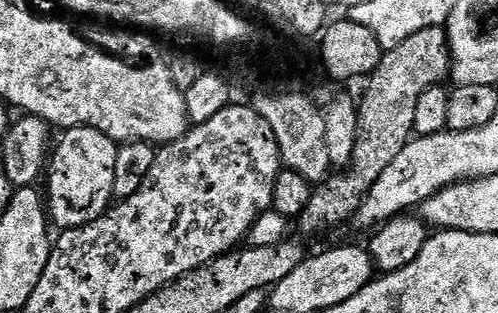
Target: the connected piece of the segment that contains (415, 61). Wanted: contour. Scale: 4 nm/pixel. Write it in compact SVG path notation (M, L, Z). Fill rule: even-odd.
M439 25L418 35L410 35L398 47L387 50L378 67L367 78L368 90L359 98L360 127L353 160L348 168L336 171L313 192L306 211L298 218L304 233L316 233L331 225L351 222L362 207L366 195L378 183L378 177L398 159L398 154L414 137L414 111L418 99L427 89L439 86L449 80L452 72L452 50L448 34Z

